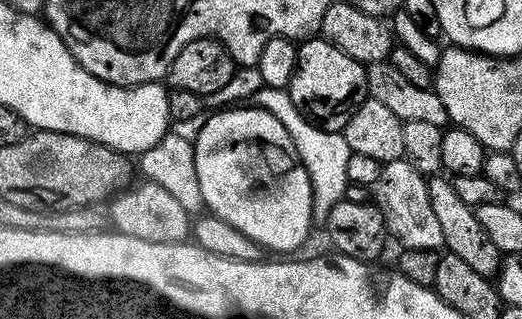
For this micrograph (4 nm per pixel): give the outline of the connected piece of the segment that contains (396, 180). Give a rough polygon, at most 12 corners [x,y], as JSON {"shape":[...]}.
{"shape":[[384,162],[371,197],[406,249],[443,246],[426,174]]}

